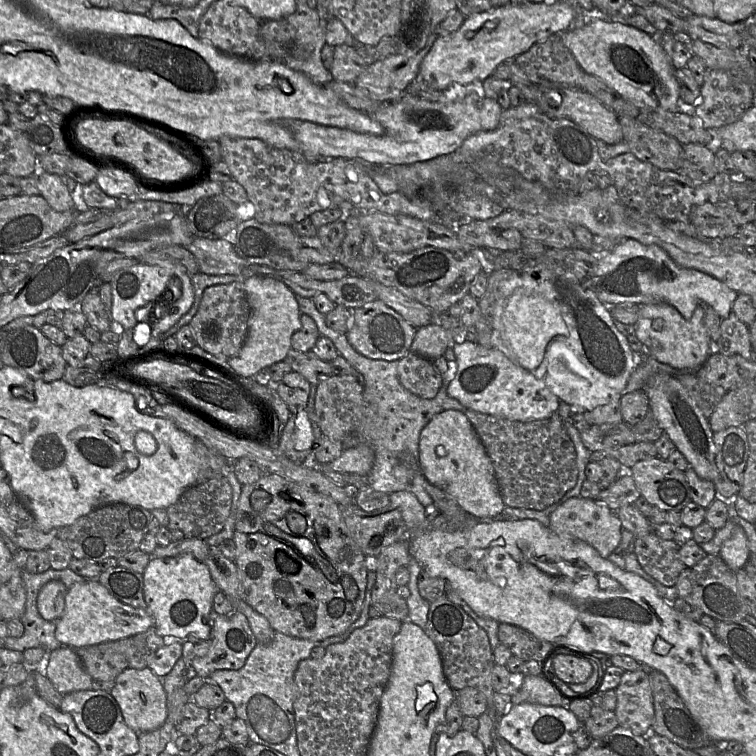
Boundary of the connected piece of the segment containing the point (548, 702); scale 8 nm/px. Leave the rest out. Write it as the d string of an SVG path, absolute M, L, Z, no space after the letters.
M543 675L524 676L515 694L512 695L512 704L530 702L544 706L566 706L556 687Z

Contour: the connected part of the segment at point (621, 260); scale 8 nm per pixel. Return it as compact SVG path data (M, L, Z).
M634 239L623 240L598 257L595 269L582 285L609 308L626 302L666 302L676 308L685 319L689 319L694 310L704 303L711 306L723 320L732 312L732 304L739 295L707 273L679 266L661 247L644 245Z

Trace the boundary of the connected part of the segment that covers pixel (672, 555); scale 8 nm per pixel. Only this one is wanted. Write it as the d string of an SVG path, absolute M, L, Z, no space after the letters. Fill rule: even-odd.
M651 532L634 538L634 553L643 570L661 584L675 586L686 568L679 558L675 541L663 540Z

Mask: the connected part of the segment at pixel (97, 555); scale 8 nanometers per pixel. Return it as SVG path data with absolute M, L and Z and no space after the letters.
M123 503L106 504L79 517L73 524L58 529L61 539L72 556L99 563L107 558L119 559L139 548L143 537L149 532L151 511Z

